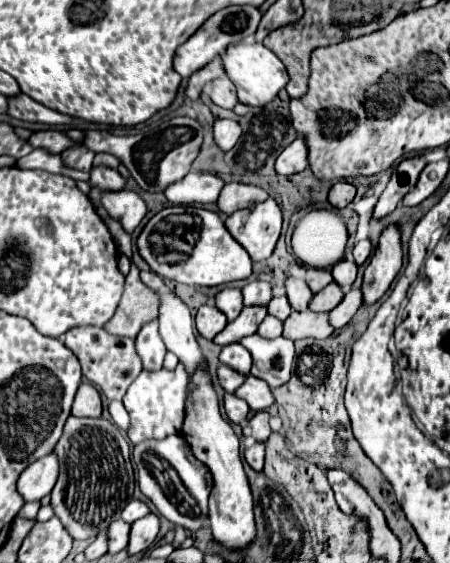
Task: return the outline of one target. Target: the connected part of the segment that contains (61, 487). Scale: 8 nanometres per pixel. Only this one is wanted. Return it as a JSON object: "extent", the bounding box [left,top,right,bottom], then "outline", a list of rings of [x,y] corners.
{"extent":[50,415,134,539],"outline":[[[70,415],[54,453],[60,463],[60,475],[50,493],[50,505],[72,539],[96,537],[100,531],[106,531],[112,521],[120,519],[122,509],[132,499],[134,471],[128,441],[122,431],[106,419],[78,419]]]}

